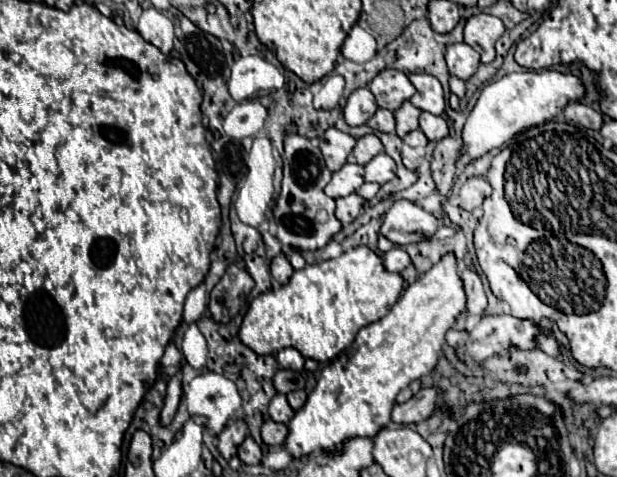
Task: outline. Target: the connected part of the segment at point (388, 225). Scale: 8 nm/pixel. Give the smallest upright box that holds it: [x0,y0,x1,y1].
[381,199,439,245]

